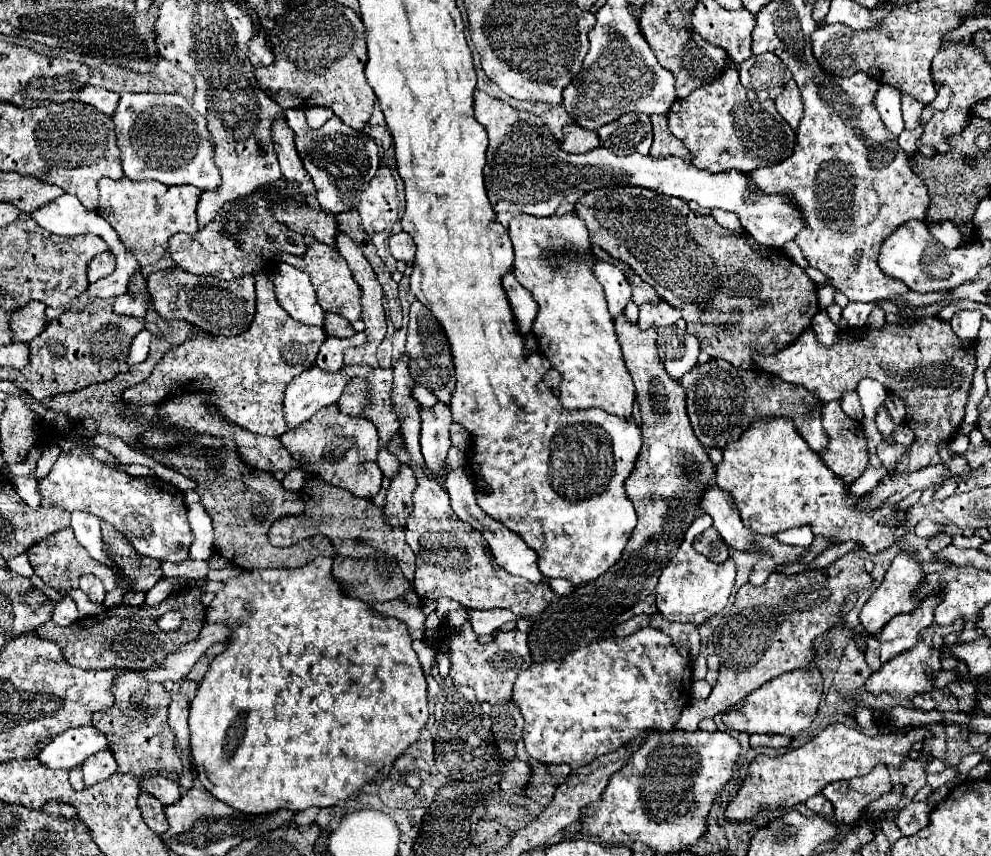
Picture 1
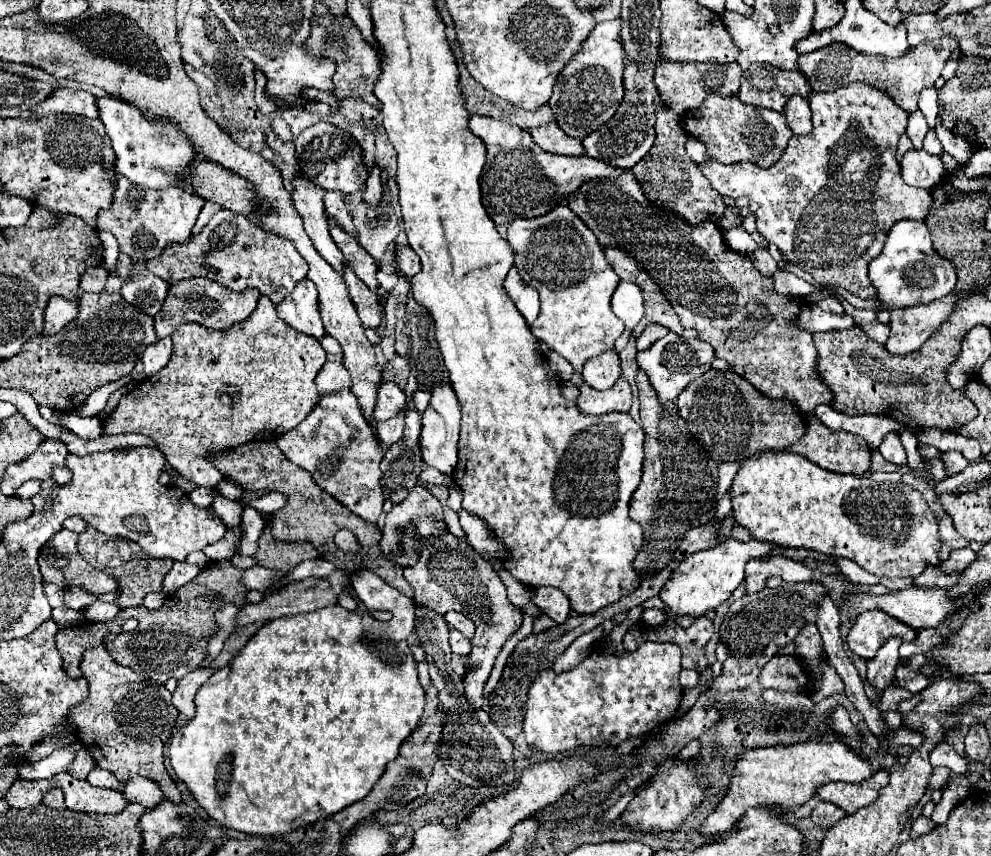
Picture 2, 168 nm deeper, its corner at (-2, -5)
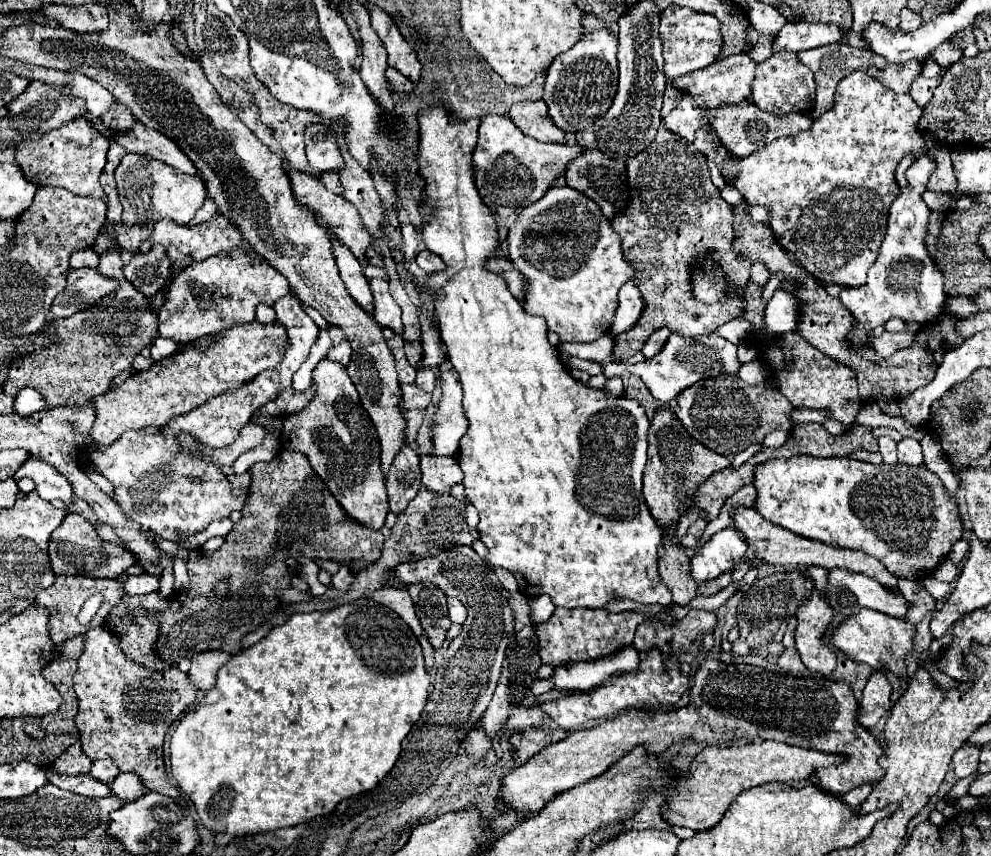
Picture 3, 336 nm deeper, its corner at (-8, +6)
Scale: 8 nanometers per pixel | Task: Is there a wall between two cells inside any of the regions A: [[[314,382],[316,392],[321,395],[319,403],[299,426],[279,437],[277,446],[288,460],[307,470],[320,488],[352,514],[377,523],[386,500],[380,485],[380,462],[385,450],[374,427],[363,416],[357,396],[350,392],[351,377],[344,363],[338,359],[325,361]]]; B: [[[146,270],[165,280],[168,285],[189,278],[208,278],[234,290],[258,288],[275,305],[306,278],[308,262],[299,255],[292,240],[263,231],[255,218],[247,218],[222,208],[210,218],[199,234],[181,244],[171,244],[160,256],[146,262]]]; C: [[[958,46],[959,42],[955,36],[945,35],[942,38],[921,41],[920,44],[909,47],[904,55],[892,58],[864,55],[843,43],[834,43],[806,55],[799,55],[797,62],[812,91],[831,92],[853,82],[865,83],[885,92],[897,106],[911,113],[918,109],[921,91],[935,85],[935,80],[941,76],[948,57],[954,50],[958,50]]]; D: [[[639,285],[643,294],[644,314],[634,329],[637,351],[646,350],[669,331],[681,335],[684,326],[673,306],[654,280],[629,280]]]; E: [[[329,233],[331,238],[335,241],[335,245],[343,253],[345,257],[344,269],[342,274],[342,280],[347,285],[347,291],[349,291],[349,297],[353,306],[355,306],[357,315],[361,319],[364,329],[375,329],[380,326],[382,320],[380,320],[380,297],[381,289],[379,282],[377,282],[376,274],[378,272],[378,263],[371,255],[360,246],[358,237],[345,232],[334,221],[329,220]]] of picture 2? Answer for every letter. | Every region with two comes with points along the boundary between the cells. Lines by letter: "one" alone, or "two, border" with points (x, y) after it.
A: two, border (349, 389), (344, 388), (321, 396)
B: one
C: one
D: two, border (669, 330), (660, 323), (651, 323), (640, 332), (638, 337)
E: two, border (345, 261), (369, 288), (380, 292)

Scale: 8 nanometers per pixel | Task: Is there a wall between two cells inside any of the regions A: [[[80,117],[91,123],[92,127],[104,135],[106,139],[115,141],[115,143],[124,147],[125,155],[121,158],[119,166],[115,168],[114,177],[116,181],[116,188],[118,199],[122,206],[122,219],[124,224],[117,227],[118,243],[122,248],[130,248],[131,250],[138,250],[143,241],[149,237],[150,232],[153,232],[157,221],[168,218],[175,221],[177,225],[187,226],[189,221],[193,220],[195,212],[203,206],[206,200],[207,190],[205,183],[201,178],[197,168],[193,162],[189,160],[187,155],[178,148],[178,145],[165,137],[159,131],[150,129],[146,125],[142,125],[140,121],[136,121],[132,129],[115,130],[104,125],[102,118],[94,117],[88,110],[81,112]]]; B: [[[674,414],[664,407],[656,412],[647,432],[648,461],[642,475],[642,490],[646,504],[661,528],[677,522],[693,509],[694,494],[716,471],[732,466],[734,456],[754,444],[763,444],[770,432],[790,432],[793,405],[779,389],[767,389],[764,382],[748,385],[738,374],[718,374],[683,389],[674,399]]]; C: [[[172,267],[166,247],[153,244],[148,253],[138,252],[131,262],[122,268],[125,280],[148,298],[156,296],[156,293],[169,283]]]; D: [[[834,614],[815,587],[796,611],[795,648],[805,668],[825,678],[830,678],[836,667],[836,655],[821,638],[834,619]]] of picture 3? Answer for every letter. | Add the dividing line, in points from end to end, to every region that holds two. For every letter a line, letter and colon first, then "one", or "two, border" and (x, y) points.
A: two, border (127, 152), (138, 152), (142, 155), (152, 156), (178, 171), (200, 178)
B: two, border (673, 415), (694, 439), (714, 452), (732, 459)
C: one
D: one

